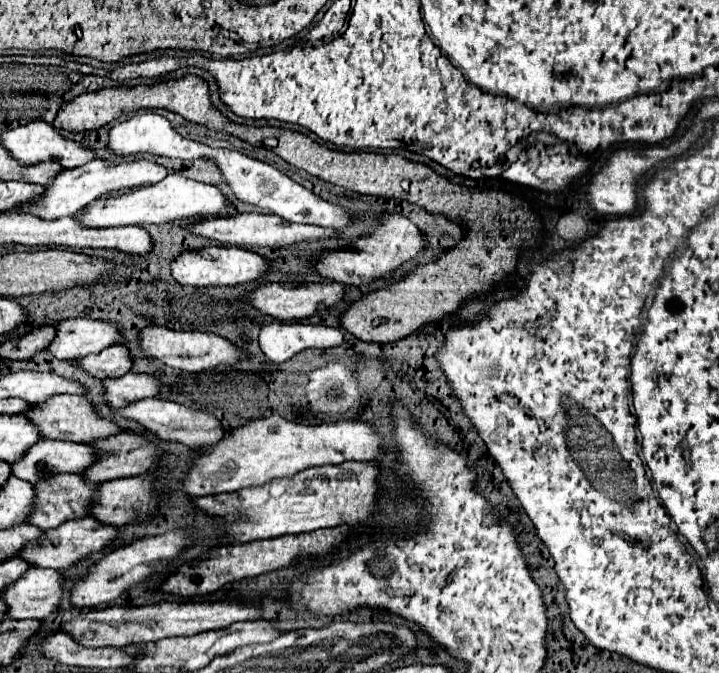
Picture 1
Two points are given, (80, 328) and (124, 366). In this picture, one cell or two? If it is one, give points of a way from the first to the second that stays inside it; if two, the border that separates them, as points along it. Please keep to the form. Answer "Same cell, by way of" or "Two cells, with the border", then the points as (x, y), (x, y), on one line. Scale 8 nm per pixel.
Two cells, with the border (73, 360), (81, 359), (86, 355), (101, 353), (103, 350), (106, 350), (108, 347), (111, 347), (112, 345), (121, 344)

